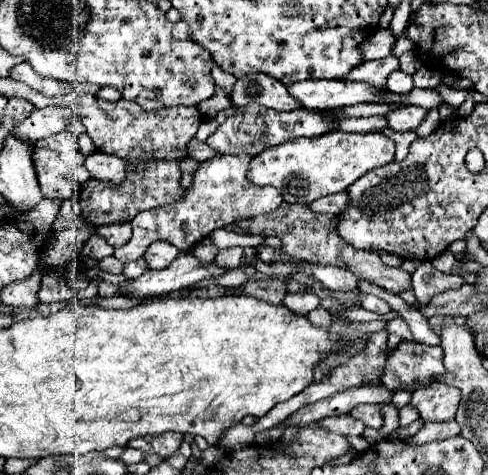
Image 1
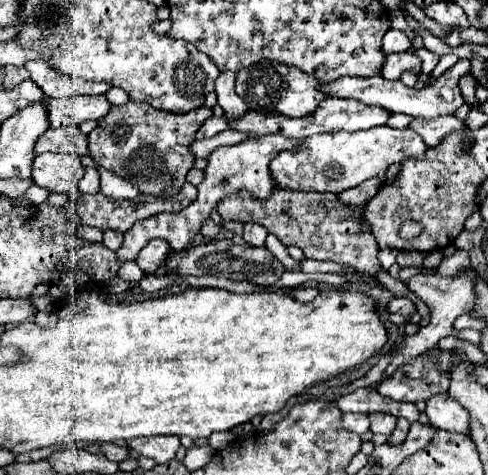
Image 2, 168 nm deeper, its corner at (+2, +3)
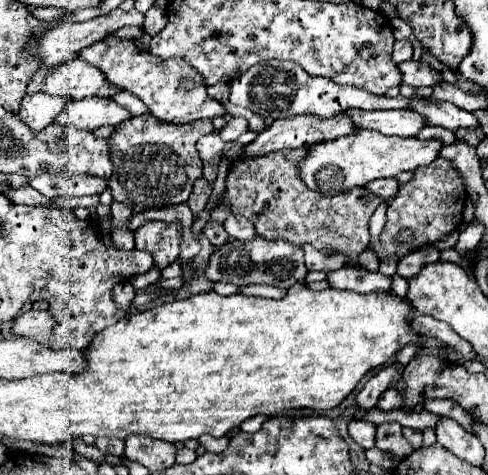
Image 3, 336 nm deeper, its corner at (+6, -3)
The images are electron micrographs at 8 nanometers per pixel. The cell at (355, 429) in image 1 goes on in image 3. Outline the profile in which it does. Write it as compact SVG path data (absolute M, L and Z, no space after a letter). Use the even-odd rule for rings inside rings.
M354 420L348 426L348 432L352 436L352 440L362 446L364 450L374 448L374 440L376 440L376 424L370 424L366 420Z

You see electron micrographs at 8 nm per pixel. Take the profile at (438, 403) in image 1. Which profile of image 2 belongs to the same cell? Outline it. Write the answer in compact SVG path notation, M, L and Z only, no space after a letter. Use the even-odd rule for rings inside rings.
M436 394L426 400L426 416L432 426L468 436L468 410L448 394Z

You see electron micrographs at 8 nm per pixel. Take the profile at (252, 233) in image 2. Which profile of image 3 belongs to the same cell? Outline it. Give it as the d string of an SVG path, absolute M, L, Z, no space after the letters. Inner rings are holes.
M230 214L224 222L224 228L226 232L236 238L236 240L252 240L256 236L256 230L254 230L254 224L250 224L250 220L246 220L244 216L234 216Z

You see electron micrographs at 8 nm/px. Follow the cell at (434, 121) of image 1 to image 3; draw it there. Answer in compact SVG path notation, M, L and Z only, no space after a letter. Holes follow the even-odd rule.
M358 130L352 136L342 136L332 142L314 144L308 156L300 164L300 176L310 190L326 196L348 192L356 186L366 186L376 178L398 176L406 170L416 170L438 158L442 148L440 140L420 140L420 138L400 138L384 136L374 130Z

